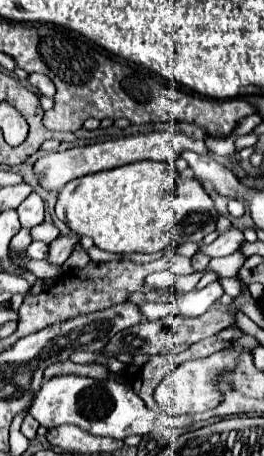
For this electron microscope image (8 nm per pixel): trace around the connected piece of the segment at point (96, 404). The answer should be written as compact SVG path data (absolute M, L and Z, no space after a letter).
M57 375L45 381L33 401L31 415L47 429L71 423L89 429L93 435L115 439L125 439L129 435L151 435L155 419L153 411L147 409L145 401L133 391L131 385L79 375Z

